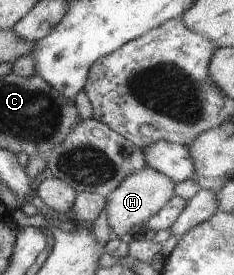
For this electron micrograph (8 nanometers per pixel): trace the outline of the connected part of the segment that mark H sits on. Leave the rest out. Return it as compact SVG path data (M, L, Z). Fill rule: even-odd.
M145 165L140 171L131 173L107 197L106 211L112 237L120 238L131 233L134 226L143 226L155 213L158 213L174 196L175 181L157 169Z

